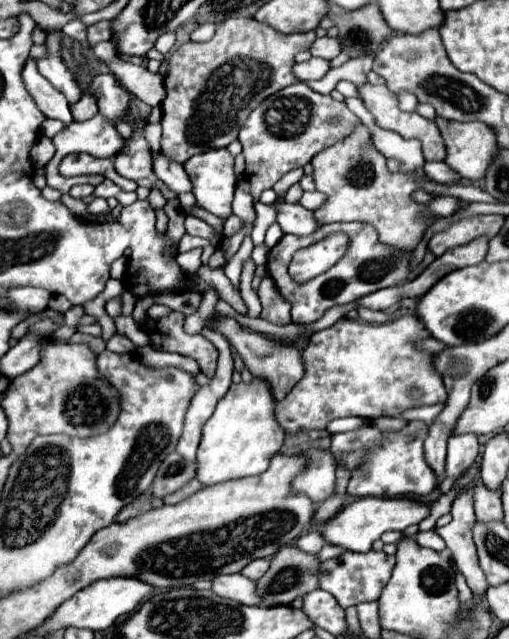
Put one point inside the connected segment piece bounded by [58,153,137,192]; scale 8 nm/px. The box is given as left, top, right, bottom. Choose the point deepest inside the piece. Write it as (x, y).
(74, 164)

